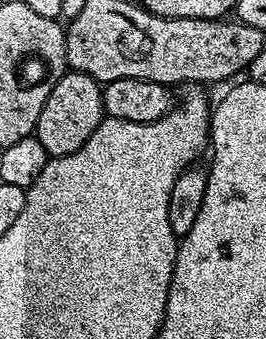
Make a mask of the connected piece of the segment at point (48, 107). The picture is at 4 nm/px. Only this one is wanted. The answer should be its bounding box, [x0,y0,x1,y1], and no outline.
[33,71,104,158]

